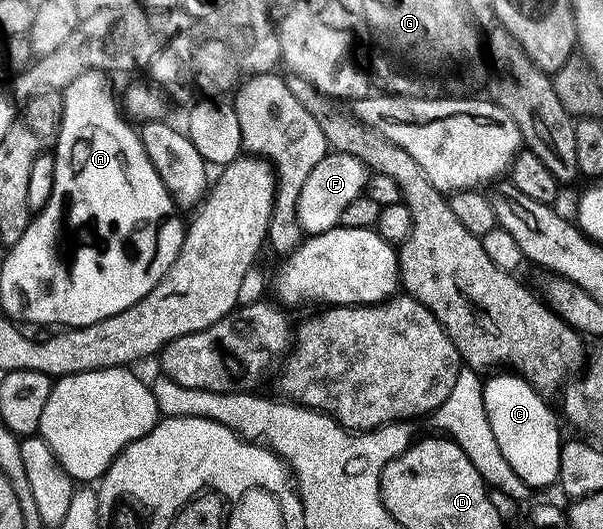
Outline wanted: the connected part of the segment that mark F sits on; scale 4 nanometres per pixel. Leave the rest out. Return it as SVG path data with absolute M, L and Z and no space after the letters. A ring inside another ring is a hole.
M330 152L319 167L314 169L299 197L297 215L302 232L309 237L318 237L327 231L338 228L344 222L341 220L344 219L345 212L364 193L366 196L370 185L371 173L365 168L363 162L346 153Z

